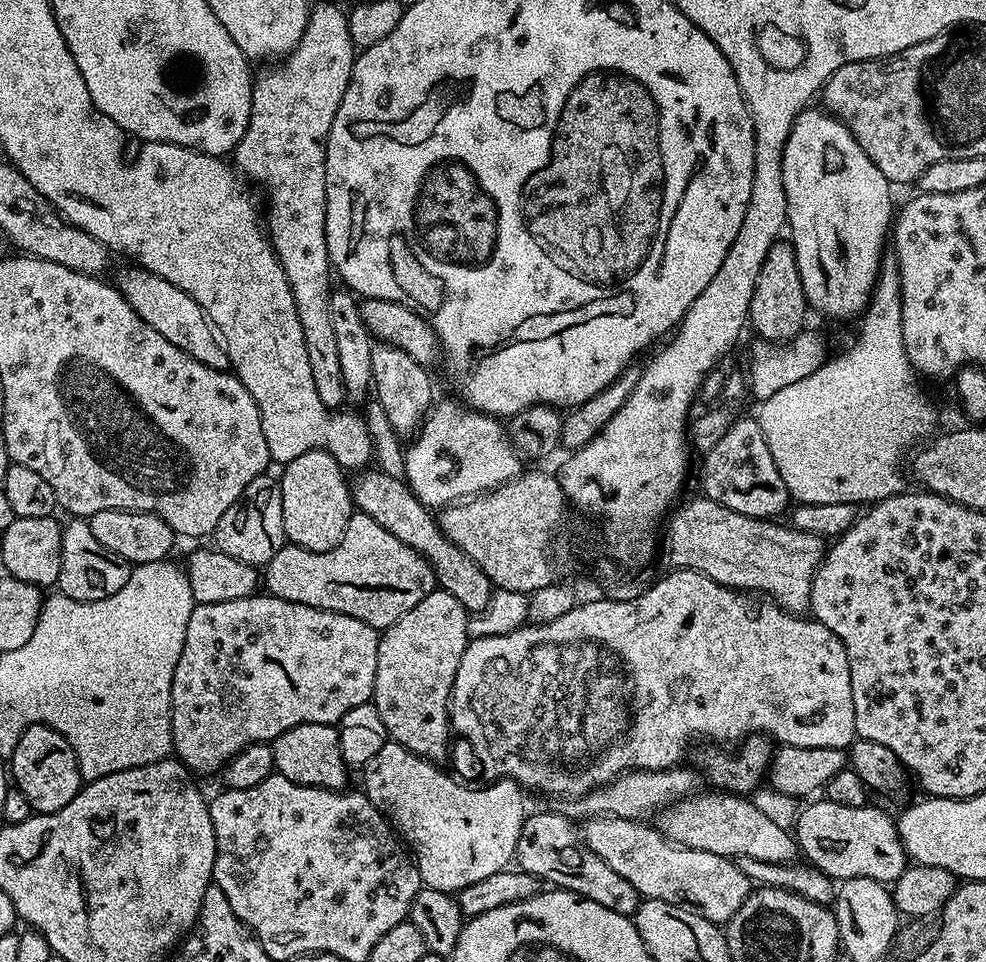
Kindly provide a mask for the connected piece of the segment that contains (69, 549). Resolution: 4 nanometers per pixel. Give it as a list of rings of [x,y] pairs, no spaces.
[[[72,518],[63,525],[62,534],[62,570],[58,592],[61,596],[69,596],[82,602],[98,602],[102,598],[110,598],[110,594],[118,594],[122,586],[126,586],[126,578],[130,578],[133,565],[126,558],[118,558],[114,550],[106,550],[94,533],[90,531],[87,519]]]

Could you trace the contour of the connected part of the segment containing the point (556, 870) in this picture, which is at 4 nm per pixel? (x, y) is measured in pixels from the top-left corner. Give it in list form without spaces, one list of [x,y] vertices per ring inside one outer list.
[[[555,810],[536,812],[533,816],[531,813],[518,834],[514,860],[519,871],[530,873],[545,885],[578,894],[582,900],[598,902],[598,906],[606,906],[606,910],[614,910],[614,914],[635,917],[642,899],[640,892],[634,890],[622,874],[606,866],[606,862],[586,846],[581,829],[572,824],[575,823],[569,817]]]

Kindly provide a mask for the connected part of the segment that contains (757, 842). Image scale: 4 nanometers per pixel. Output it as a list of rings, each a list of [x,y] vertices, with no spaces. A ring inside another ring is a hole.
[[[701,790],[691,796],[683,796],[681,800],[660,809],[654,827],[670,842],[719,856],[745,856],[758,858],[758,862],[779,864],[793,863],[798,856],[795,835],[759,812],[758,806],[754,806],[751,798],[744,794]]]

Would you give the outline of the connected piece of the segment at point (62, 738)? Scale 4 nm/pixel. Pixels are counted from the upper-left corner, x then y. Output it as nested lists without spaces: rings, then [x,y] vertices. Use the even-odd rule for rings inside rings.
[[[31,724],[29,728],[24,729],[16,743],[14,754],[10,757],[10,776],[15,787],[20,788],[22,794],[26,794],[33,813],[36,814],[62,810],[62,806],[66,806],[70,798],[74,798],[74,794],[78,794],[82,787],[80,767],[72,749],[71,739],[62,732],[55,732],[48,724]]]

